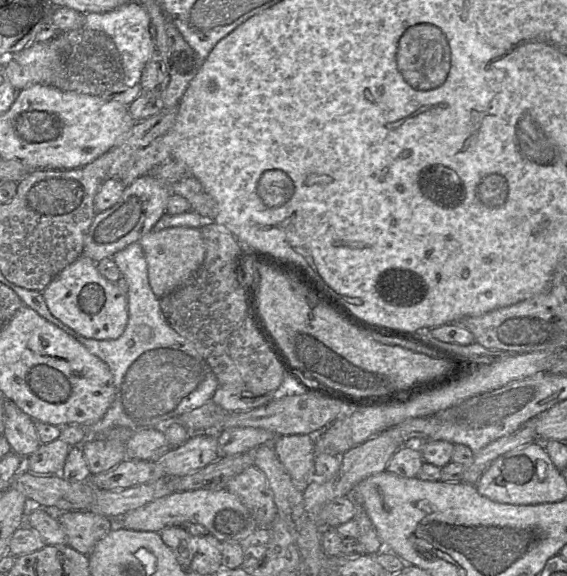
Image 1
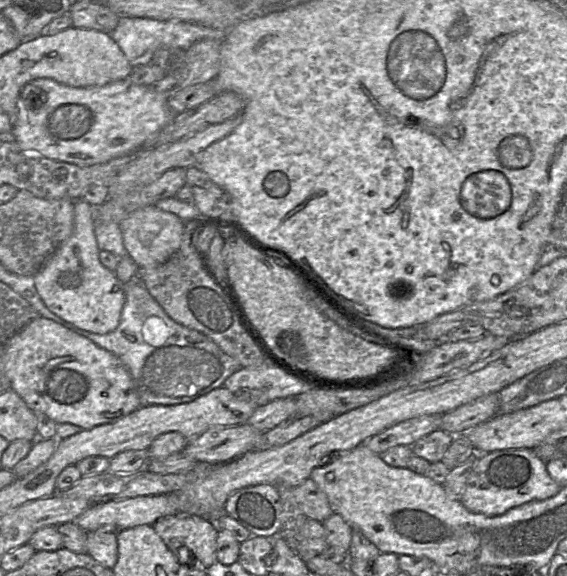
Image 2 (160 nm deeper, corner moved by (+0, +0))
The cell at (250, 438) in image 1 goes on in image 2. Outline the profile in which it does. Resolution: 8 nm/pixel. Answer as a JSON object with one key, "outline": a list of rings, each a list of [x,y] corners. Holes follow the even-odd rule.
{"outline":[[[295,397],[276,399],[258,407],[247,423],[262,432],[267,432],[293,417],[295,413]]]}

